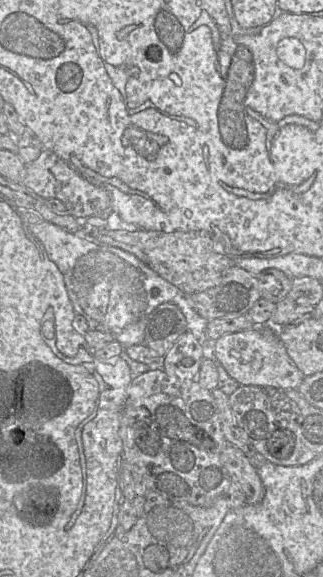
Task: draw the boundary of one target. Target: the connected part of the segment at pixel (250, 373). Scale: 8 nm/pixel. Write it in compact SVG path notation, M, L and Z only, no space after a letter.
M265 327L224 334L214 342L215 357L241 386L297 389L304 375L293 363L277 335L278 329L272 331Z

